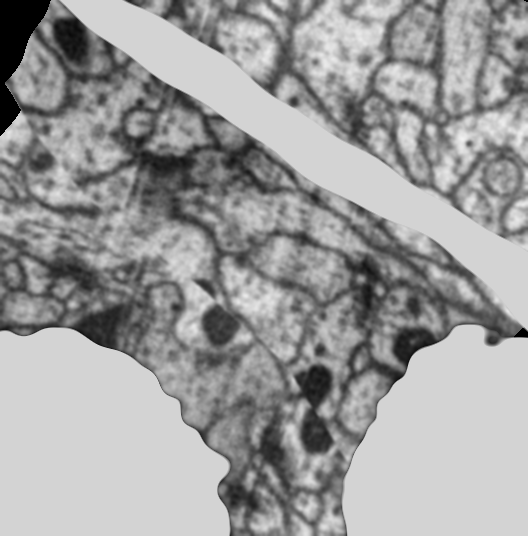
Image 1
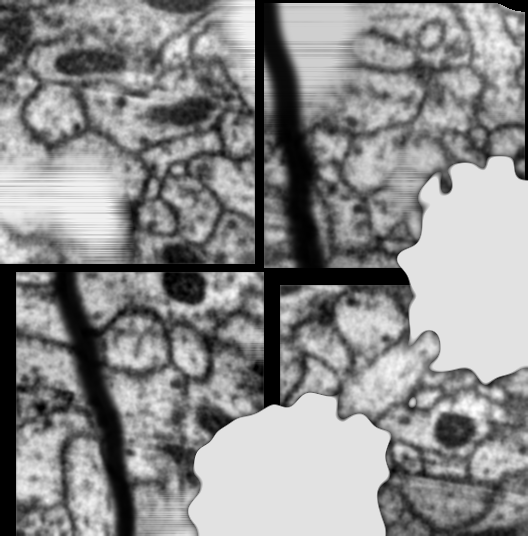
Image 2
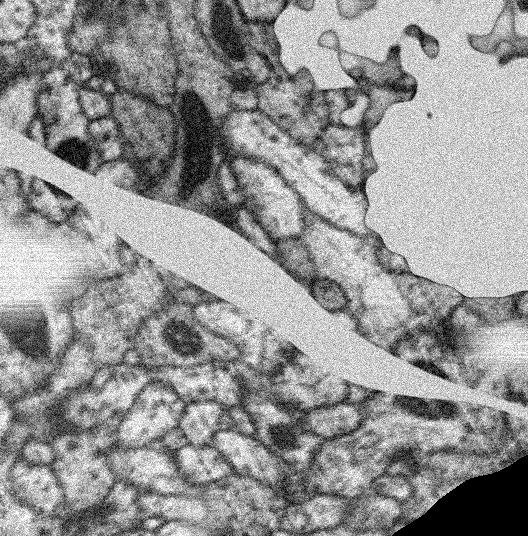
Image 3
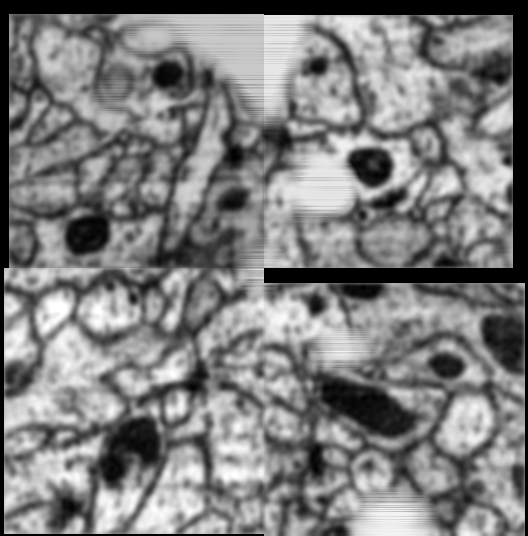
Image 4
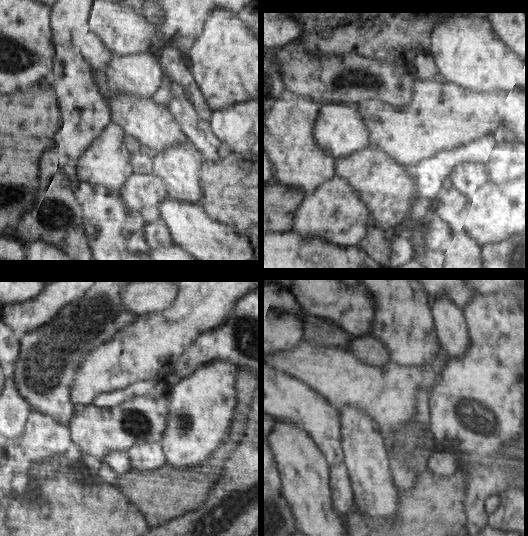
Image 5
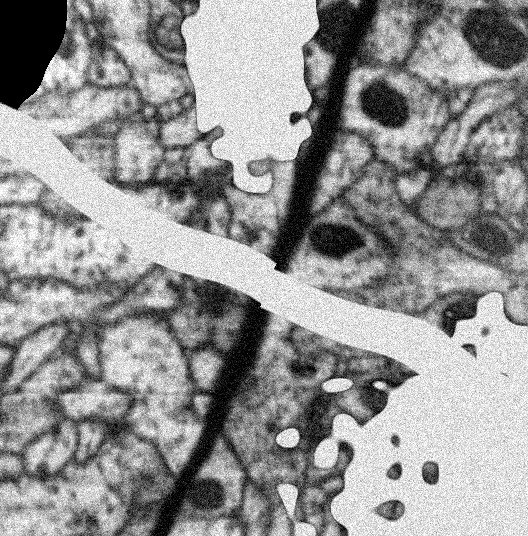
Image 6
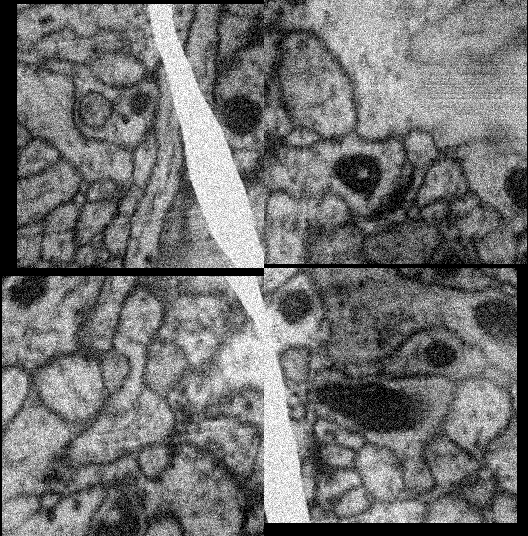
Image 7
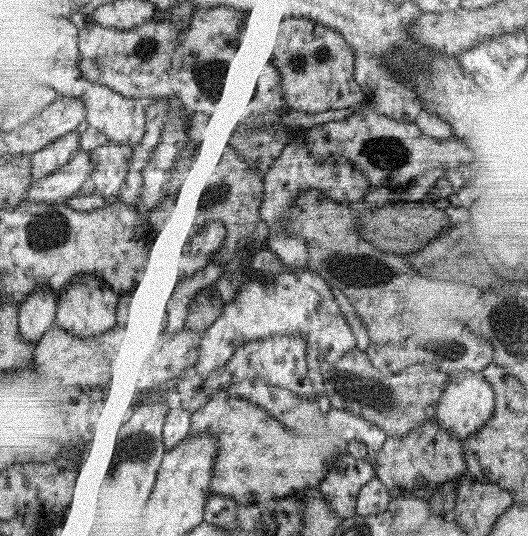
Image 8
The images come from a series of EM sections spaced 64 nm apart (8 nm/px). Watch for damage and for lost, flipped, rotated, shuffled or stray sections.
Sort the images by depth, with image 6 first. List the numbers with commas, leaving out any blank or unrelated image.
6, 1, 7, 4, 8, 2, 3, 5

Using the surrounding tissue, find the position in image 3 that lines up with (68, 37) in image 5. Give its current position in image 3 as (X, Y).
(40, 415)

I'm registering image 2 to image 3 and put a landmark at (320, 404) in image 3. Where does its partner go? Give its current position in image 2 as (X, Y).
(160, 333)

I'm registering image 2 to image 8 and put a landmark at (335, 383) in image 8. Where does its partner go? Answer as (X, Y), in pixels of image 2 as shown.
(205, 108)

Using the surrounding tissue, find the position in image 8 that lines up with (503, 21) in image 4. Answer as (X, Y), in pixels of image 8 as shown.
(508, 4)

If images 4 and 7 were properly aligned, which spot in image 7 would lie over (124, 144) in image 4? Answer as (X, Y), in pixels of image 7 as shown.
(87, 190)

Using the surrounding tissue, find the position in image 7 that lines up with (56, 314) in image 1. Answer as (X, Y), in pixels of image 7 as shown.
(372, 450)

